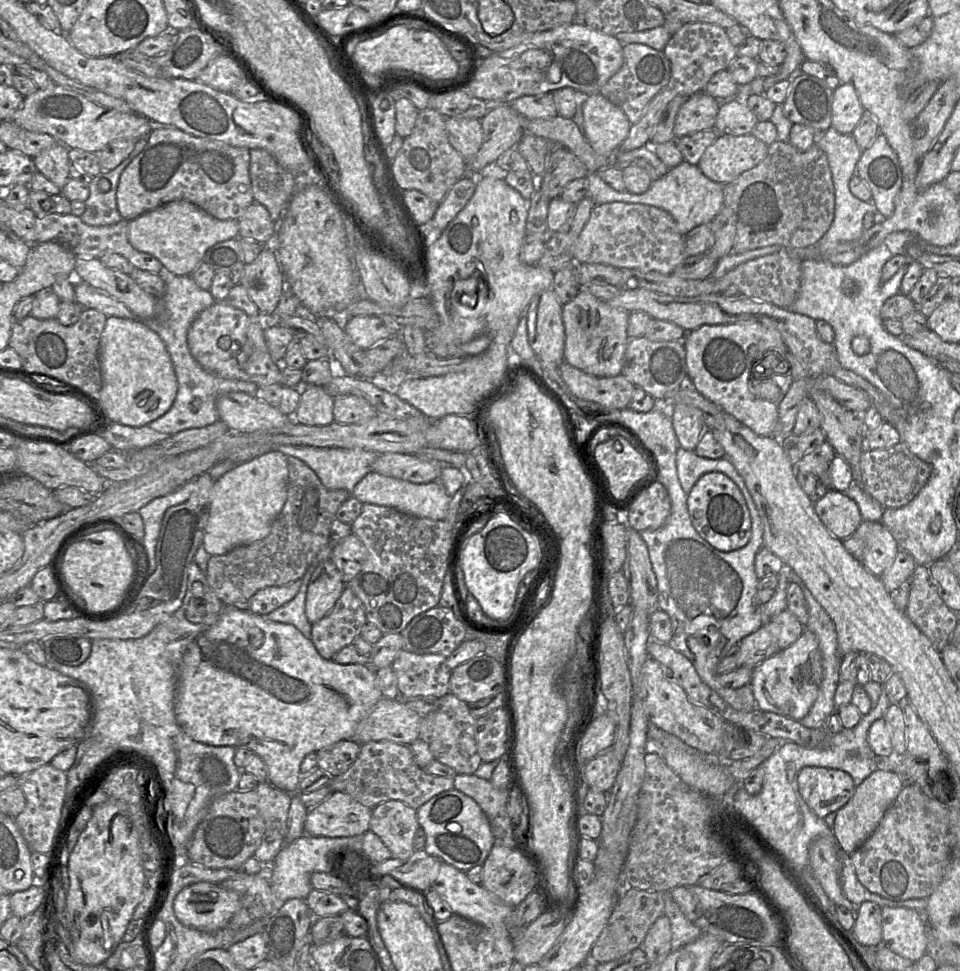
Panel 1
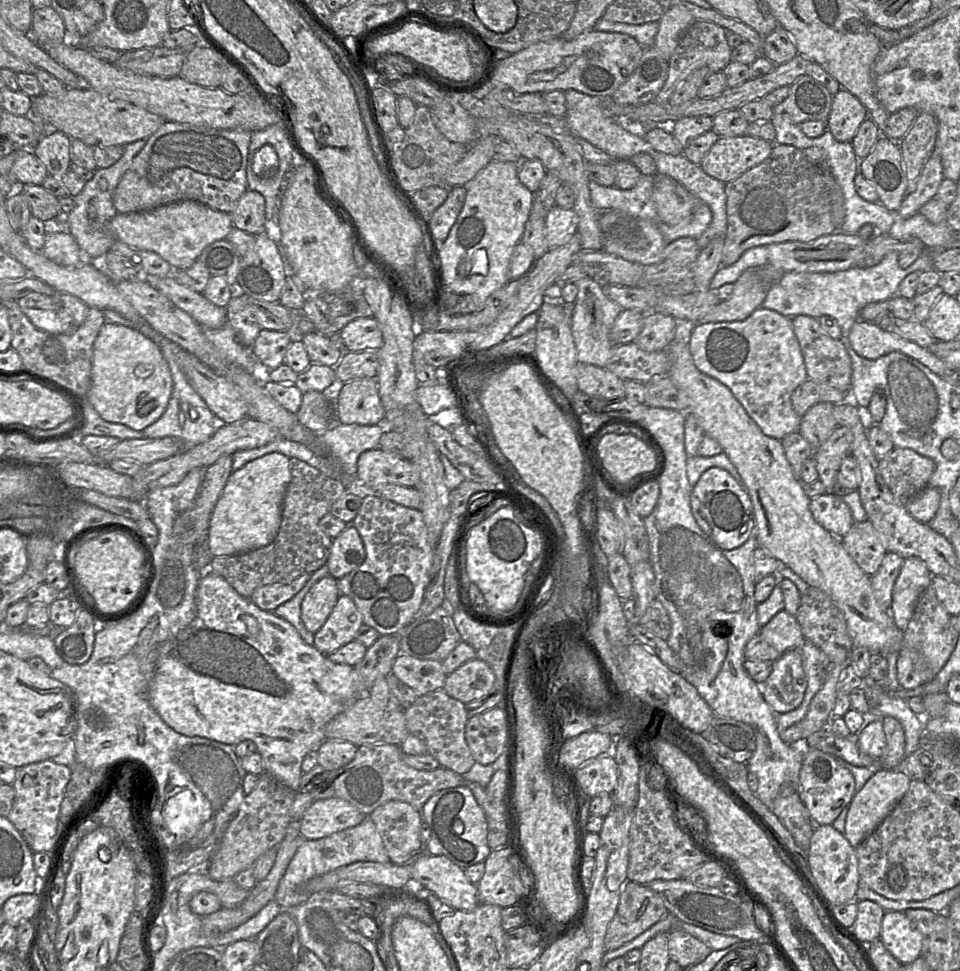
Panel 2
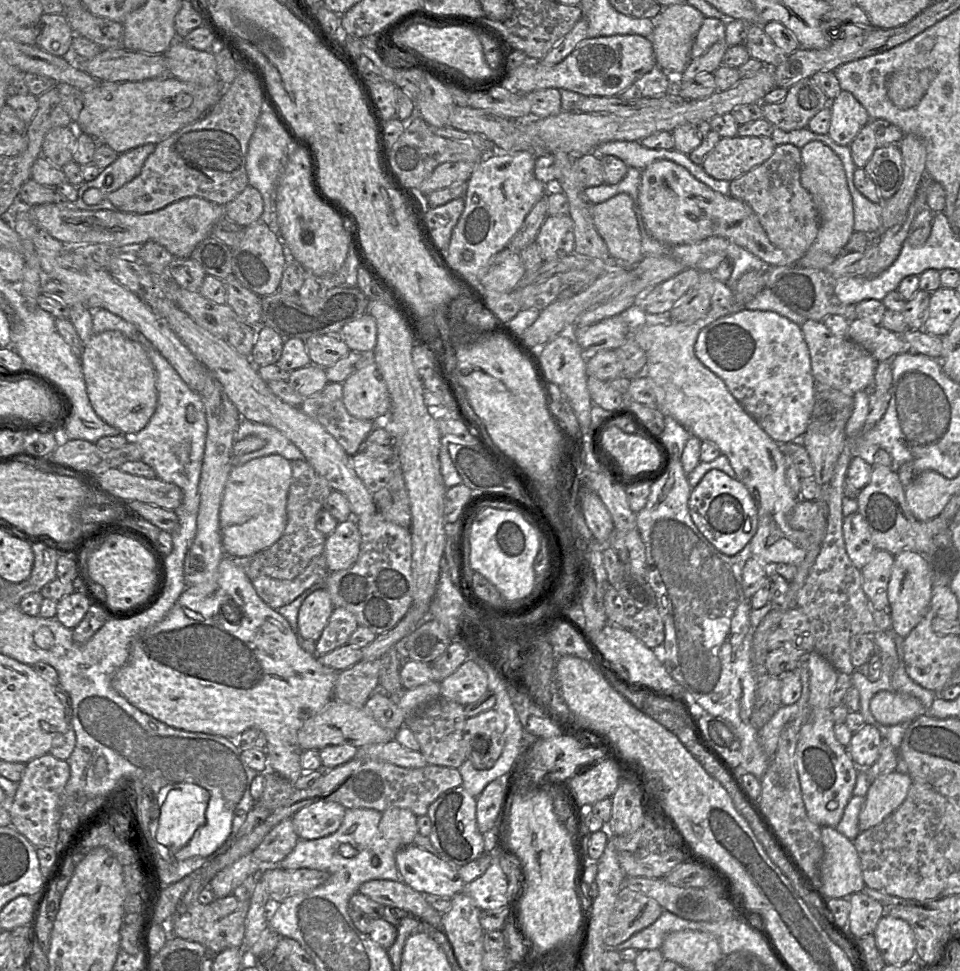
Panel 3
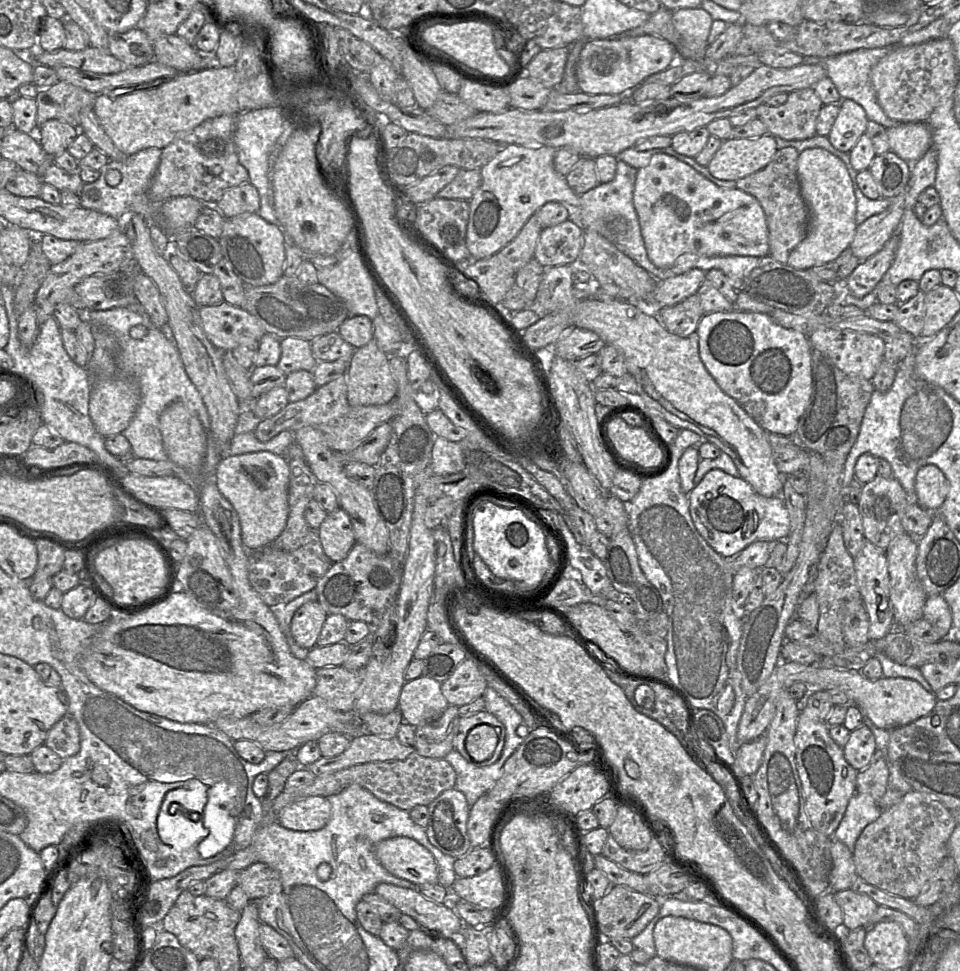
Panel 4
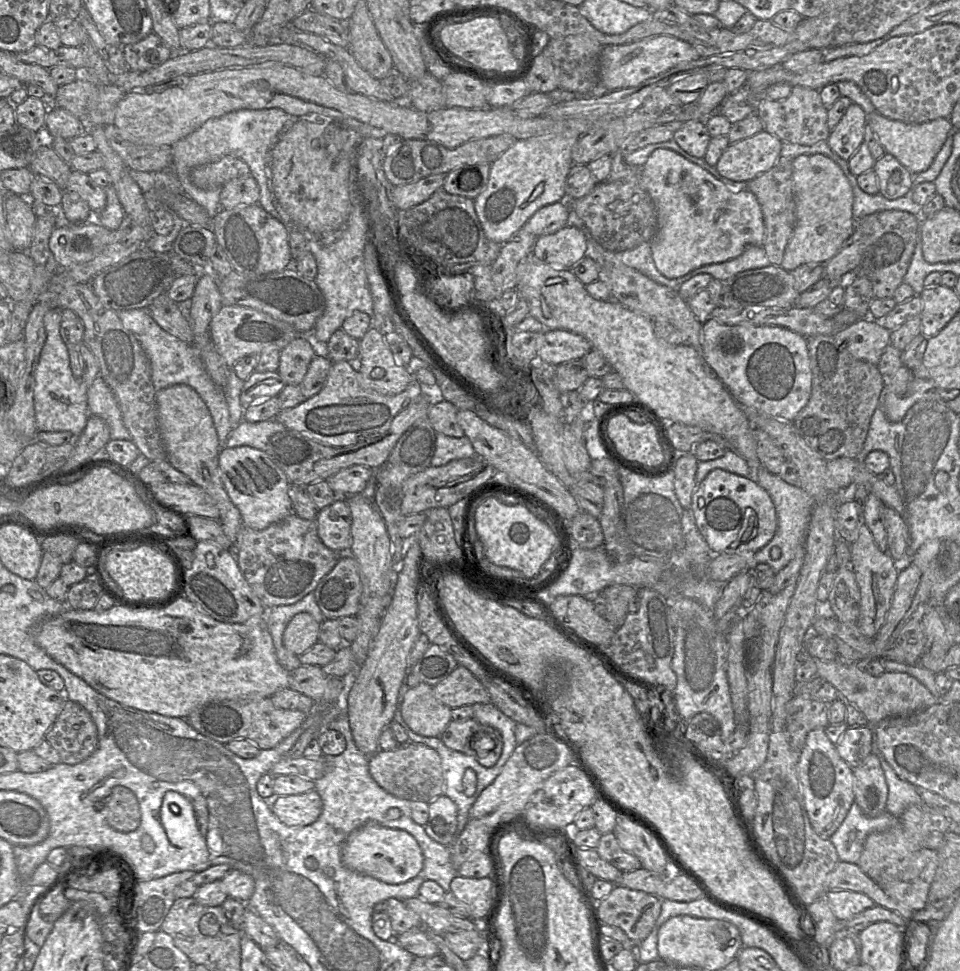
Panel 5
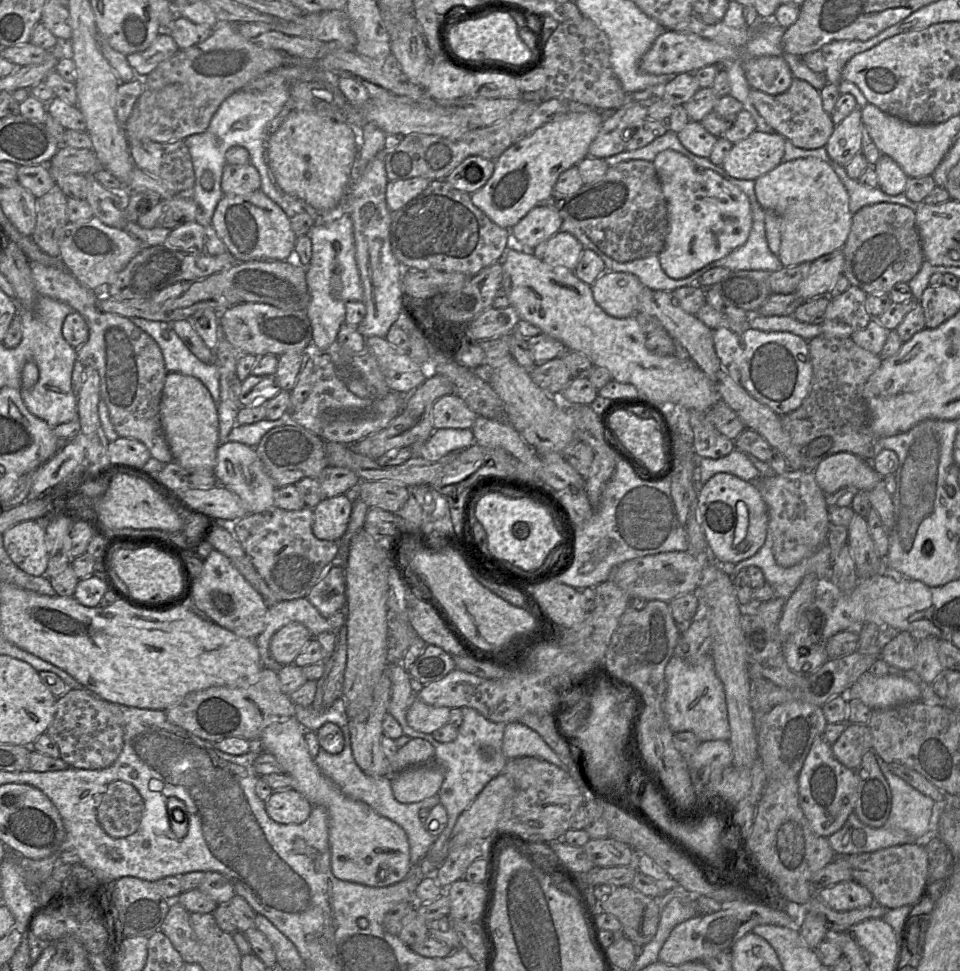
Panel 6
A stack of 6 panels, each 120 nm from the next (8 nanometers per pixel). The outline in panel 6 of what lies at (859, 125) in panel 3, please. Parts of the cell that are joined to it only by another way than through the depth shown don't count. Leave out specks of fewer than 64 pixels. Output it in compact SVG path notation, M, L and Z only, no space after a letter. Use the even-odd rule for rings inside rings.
M856 107L844 120L835 125L825 146L829 157L845 167L855 155L862 152L863 128L861 108Z

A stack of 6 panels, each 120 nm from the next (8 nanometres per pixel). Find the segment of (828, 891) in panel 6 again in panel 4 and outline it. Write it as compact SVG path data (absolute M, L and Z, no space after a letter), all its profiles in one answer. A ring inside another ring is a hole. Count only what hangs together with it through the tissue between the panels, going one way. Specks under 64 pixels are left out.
M851 889L834 892L834 897L842 910L843 924L849 930L869 927L870 918L878 907L872 898Z

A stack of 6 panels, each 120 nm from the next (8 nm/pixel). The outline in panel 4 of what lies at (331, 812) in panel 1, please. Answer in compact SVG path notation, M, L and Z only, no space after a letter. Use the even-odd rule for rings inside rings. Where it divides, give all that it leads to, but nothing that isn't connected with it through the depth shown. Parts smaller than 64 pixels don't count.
M310 796L285 807L278 822L293 831L316 831L329 822L331 804L326 797Z

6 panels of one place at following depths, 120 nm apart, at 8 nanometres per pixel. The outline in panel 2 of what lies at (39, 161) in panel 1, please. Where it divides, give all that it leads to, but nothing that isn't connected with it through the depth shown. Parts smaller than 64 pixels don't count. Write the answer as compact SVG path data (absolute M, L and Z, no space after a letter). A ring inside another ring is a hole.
M61 131L48 132L31 149L45 165L48 174L61 178L69 170L72 139Z

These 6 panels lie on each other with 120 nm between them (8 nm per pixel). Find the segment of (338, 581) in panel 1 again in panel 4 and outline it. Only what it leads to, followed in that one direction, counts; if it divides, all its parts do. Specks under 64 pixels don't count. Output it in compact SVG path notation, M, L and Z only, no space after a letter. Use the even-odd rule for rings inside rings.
M318 600L301 605L294 613L290 626L297 645L305 649L315 647L327 616Z

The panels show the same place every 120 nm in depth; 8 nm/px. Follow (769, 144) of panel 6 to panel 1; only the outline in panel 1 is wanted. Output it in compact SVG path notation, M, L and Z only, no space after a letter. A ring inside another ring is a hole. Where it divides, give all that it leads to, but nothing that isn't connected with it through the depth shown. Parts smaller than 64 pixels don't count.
M752 133L718 135L705 150L698 167L710 180L725 185L764 160L768 147Z

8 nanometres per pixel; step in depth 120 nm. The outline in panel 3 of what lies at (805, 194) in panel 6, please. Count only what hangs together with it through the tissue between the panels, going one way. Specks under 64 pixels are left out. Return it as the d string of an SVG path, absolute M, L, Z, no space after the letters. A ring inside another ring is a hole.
M819 141L809 142L801 148L801 160L801 184L810 193L820 215L818 235L808 250L839 256L854 233L853 202L843 164L827 145Z

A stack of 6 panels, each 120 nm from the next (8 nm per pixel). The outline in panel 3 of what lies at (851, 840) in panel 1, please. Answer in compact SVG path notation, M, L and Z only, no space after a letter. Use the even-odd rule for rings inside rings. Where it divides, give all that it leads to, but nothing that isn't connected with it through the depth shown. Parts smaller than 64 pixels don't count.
M892 771L880 775L869 785L865 803L859 813L860 832L880 824L905 800L912 784L909 774Z

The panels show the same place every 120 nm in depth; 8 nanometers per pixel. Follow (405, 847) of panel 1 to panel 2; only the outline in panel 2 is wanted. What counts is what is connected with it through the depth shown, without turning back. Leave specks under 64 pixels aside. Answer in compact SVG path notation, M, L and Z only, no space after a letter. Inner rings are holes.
M388 801L376 808L369 817L392 863L409 863L423 850L420 841L422 815L409 803Z

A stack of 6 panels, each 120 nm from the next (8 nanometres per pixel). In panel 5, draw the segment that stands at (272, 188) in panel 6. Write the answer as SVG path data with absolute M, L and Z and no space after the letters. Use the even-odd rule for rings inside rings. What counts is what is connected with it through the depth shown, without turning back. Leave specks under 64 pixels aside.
M279 108L241 109L209 119L200 128L172 146L173 167L182 186L182 192L202 206L213 219L220 210L221 188L211 191L197 188L190 180L190 171L195 166L216 162L225 156L240 158L247 163L251 176L259 186L258 204L282 222L289 233L296 228L296 224L282 208L275 191L270 193L268 186L271 179L271 152L282 135L300 120L304 118L292 116Z

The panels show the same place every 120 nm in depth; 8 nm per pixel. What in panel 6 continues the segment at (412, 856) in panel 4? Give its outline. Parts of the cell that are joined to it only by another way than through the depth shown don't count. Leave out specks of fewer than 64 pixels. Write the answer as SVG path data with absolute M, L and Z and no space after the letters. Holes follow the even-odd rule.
M290 717L266 727L256 743L263 752L272 754L281 765L283 773L293 780L293 789L304 795L313 806L322 806L327 810L329 818L329 844L331 851L331 869L334 876L340 880L354 882L371 887L386 887L404 880L412 869L408 838L395 822L380 816L364 802L346 796L340 788L328 777L323 775L314 758L309 754L305 739L305 729L296 719Z

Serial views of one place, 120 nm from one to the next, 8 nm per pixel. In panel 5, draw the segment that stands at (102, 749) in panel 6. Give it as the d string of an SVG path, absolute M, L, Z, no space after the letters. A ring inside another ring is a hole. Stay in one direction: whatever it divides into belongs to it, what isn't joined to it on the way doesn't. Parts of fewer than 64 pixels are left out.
M66 700L61 713L46 733L44 739L57 751L61 762L68 765L75 765L86 760L94 753L98 744L97 728L91 715L83 706L70 700Z

